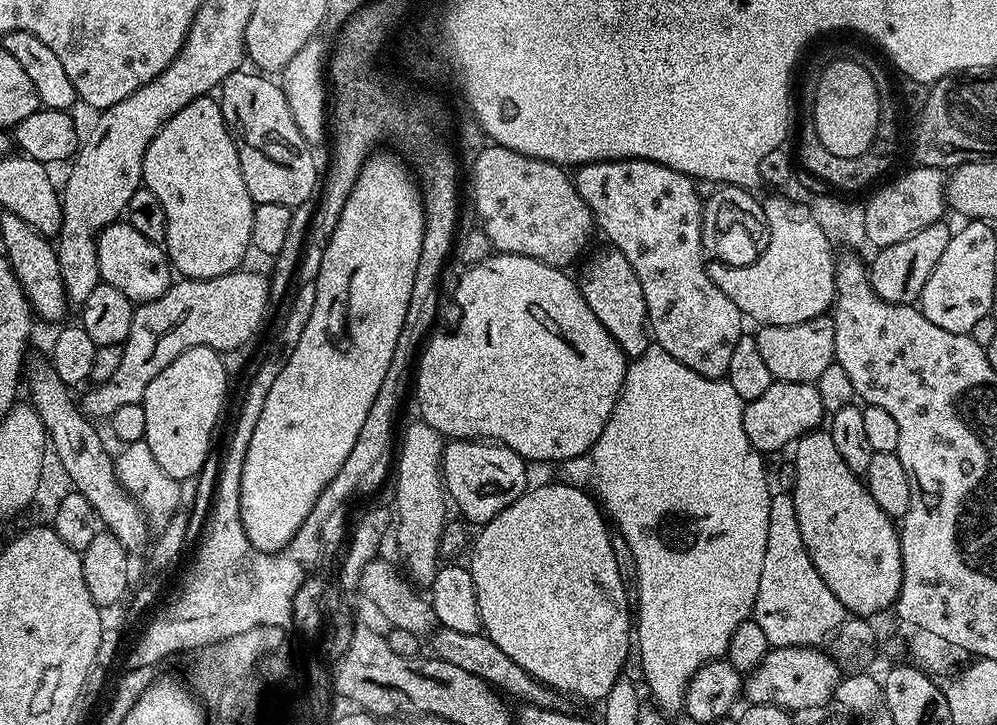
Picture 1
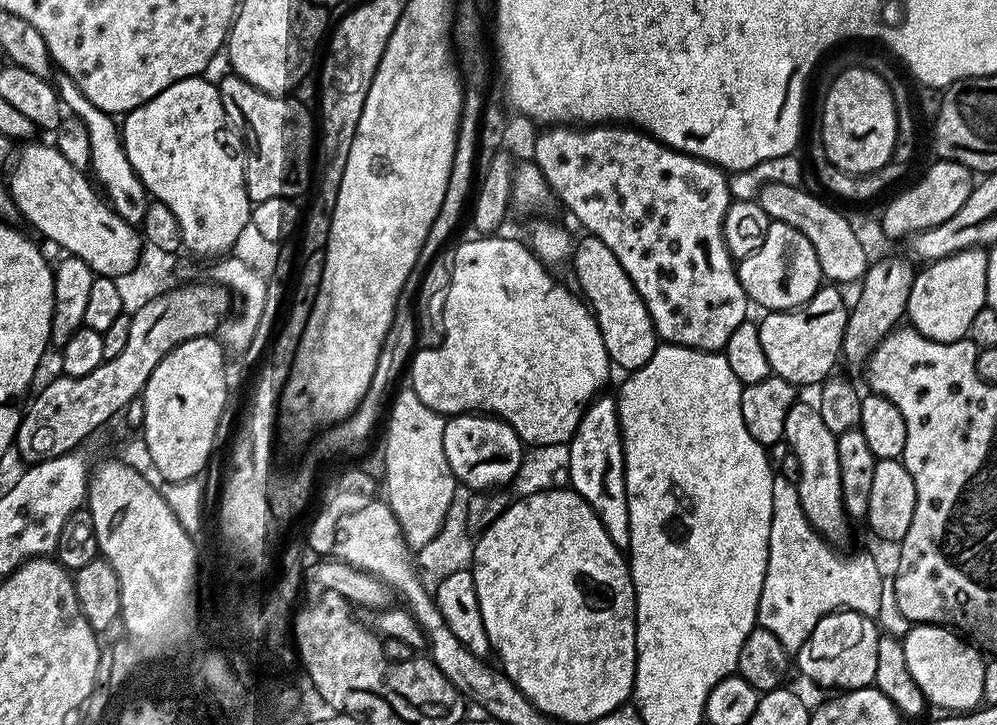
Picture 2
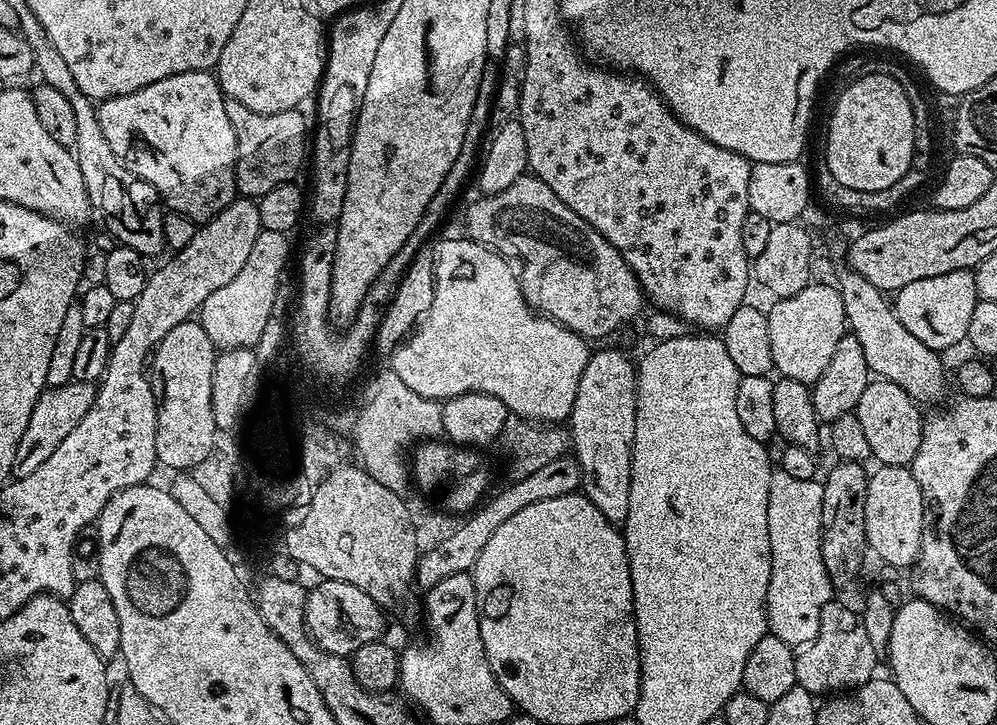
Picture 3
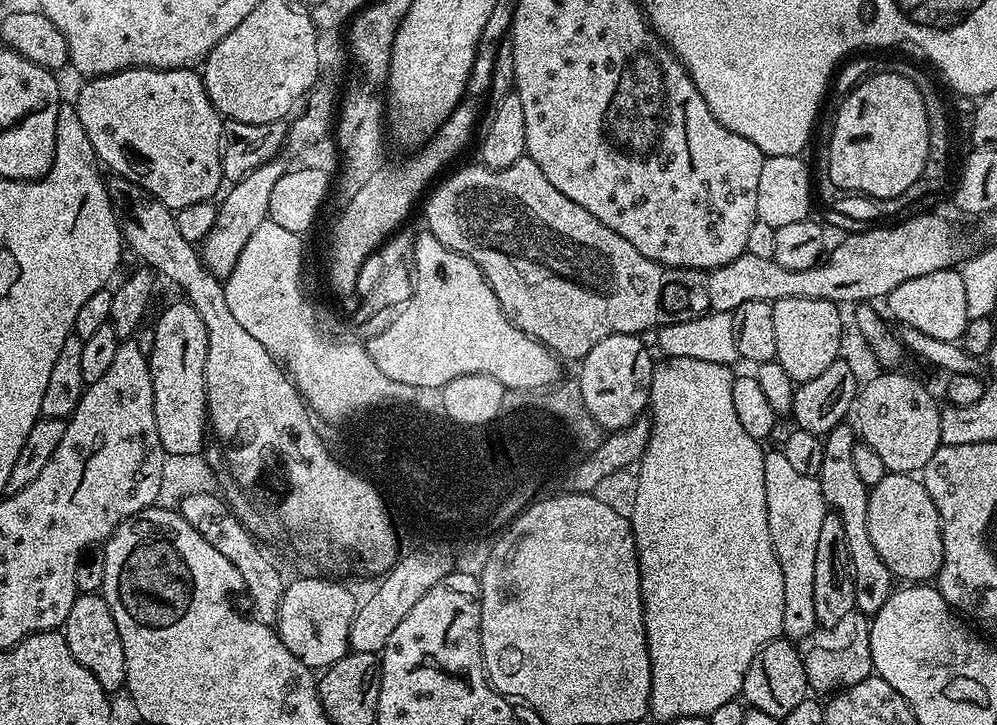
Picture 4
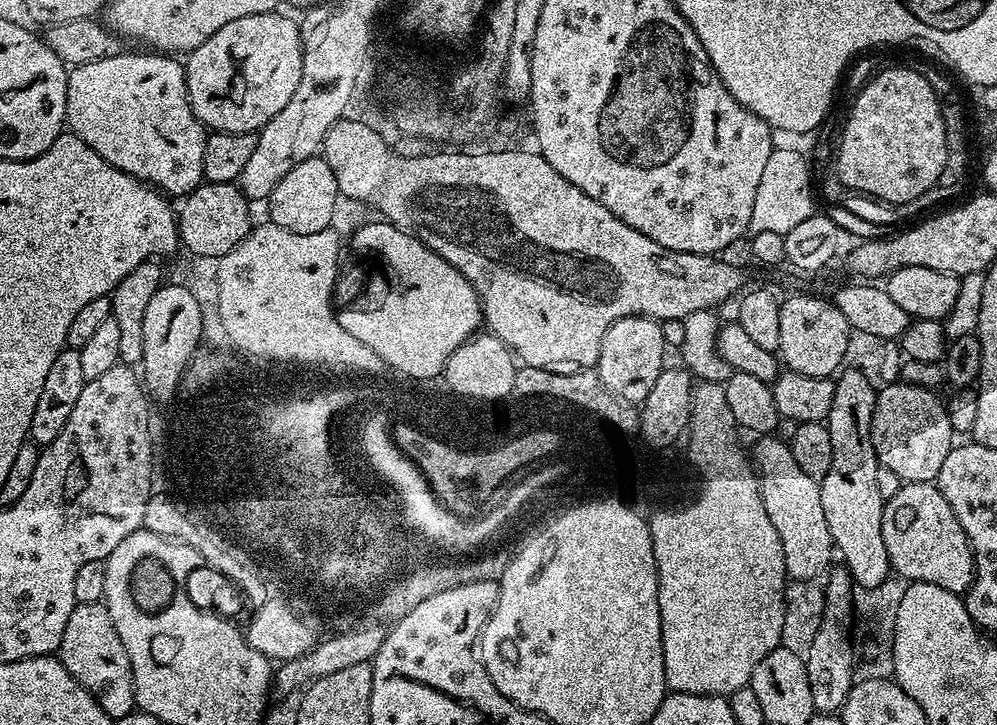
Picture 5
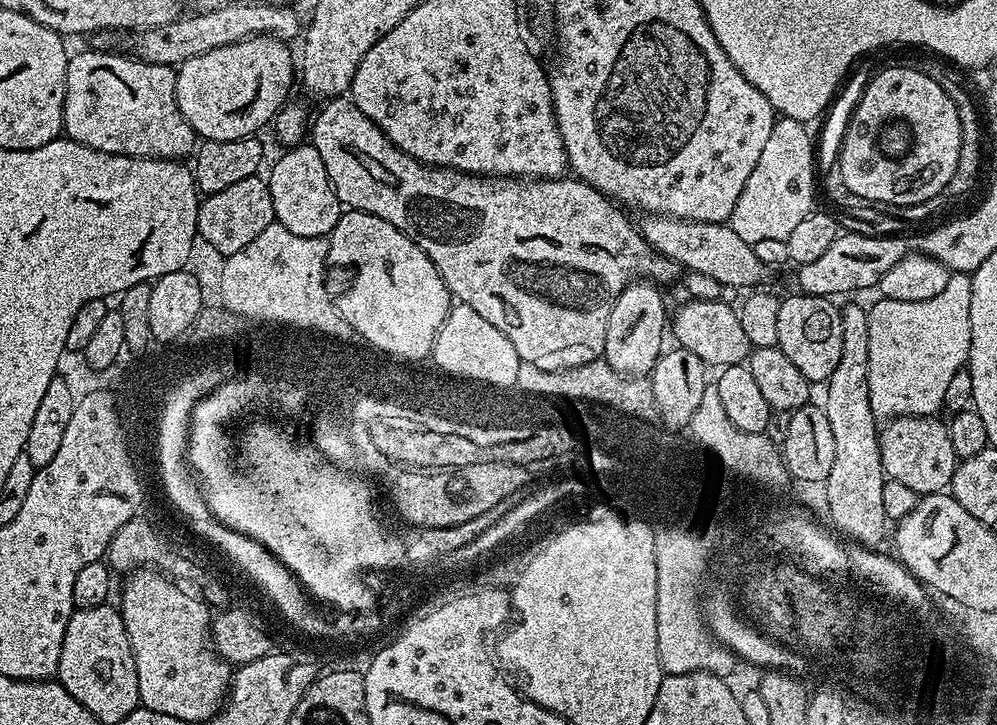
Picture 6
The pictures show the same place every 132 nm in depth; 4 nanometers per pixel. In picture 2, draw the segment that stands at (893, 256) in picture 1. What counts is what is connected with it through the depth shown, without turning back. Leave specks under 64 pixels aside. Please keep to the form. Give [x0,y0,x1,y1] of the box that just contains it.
[840,258,917,369]

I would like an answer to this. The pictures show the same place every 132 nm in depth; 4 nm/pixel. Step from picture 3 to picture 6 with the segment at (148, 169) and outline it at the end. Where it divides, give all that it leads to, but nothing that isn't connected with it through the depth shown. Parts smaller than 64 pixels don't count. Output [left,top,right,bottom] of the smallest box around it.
[64,50,198,160]

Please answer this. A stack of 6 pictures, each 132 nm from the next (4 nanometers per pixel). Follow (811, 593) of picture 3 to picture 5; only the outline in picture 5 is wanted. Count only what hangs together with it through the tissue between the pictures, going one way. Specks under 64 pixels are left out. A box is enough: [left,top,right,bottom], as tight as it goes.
[751,434,834,580]

